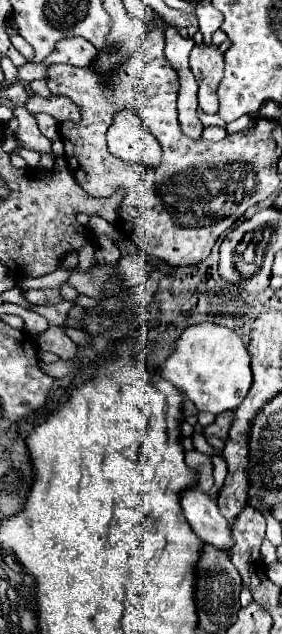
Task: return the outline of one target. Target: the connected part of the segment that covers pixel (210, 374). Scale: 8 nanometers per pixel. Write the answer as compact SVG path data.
M213 322L187 326L175 340L175 348L159 370L159 376L189 398L199 412L211 414L235 410L243 402L243 396L247 396L253 380L249 354L241 338L233 330Z

